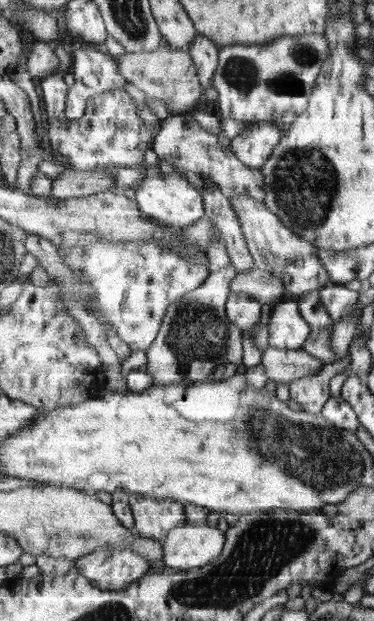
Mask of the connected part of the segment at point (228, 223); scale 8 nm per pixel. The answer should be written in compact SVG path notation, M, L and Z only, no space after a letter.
M199 174L203 182L203 193L206 214L222 230L222 240L232 263L238 272L248 272L256 268L255 259L250 254L246 238L232 202L212 180Z

